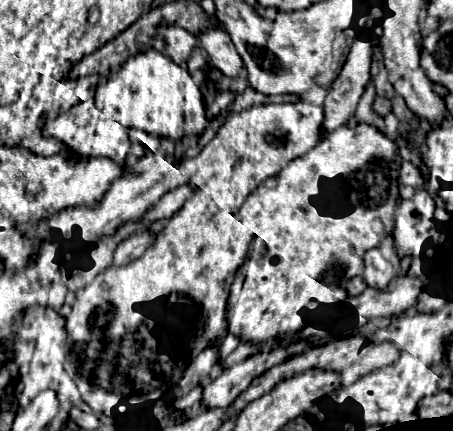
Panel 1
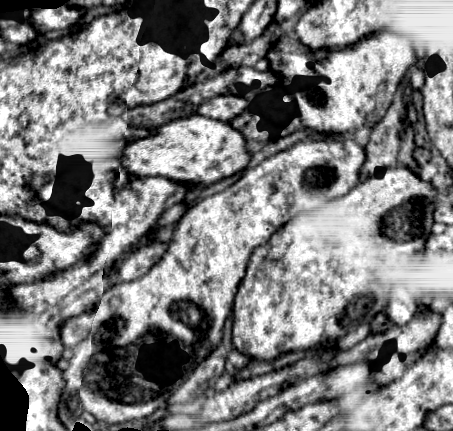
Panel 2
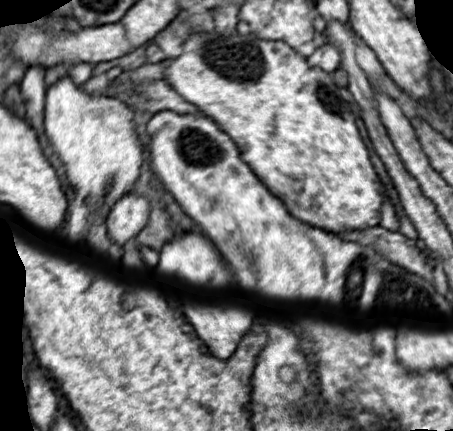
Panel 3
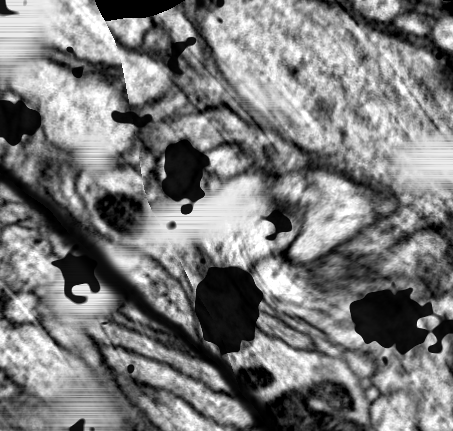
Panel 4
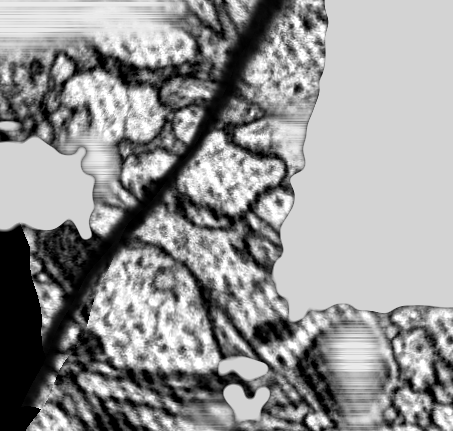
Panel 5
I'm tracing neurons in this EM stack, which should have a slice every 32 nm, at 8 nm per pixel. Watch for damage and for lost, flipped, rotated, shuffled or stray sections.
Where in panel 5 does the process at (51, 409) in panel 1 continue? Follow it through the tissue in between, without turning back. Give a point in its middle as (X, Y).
(414, 406)

